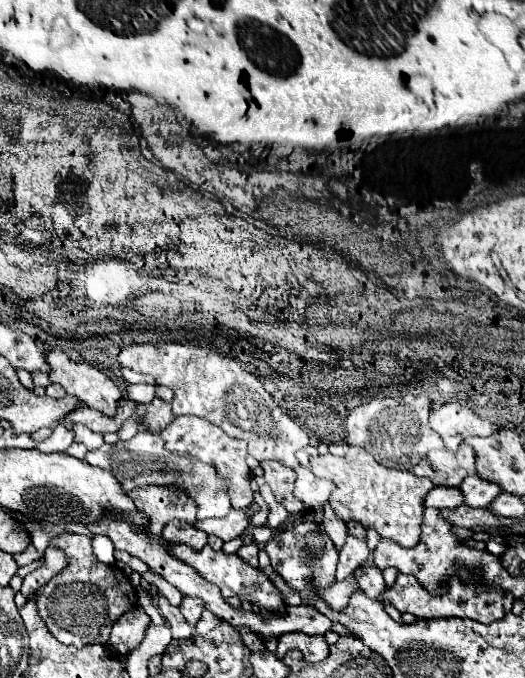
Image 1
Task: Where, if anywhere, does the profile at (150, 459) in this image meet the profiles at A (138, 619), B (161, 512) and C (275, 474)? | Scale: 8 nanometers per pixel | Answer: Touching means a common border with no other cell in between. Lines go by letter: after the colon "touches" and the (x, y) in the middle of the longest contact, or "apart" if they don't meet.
A: apart
B: touches (170, 484)
C: apart

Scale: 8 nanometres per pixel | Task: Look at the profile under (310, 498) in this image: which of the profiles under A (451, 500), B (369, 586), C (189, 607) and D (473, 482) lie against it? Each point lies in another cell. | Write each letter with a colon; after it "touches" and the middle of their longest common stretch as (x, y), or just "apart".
A: apart
B: apart
C: apart
D: apart

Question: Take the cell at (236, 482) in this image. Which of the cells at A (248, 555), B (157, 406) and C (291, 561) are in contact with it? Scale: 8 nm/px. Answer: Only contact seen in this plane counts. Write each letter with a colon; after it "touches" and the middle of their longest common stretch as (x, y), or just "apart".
A: apart
B: touches (166, 425)
C: apart

